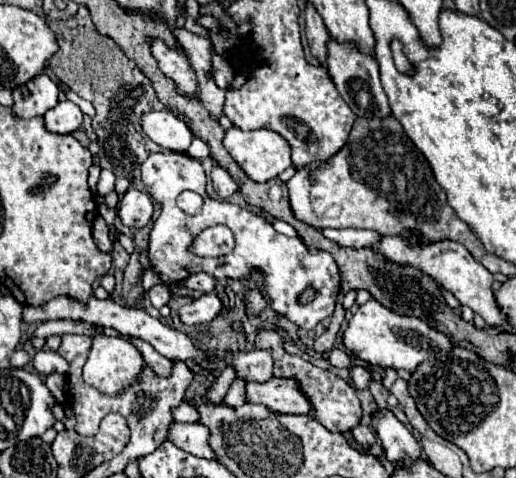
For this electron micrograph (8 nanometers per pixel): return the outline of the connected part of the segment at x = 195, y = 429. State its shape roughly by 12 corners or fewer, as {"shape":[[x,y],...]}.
{"shape":[[171,424],[169,440],[199,458],[215,460],[203,424]]}

